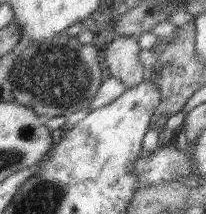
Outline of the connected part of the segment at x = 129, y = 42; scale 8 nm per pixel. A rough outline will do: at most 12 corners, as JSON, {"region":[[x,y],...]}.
{"region":[[115,37],[102,55],[106,77],[128,89],[148,75],[135,37]]}

